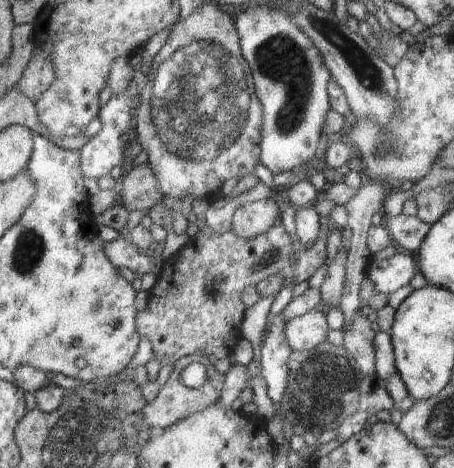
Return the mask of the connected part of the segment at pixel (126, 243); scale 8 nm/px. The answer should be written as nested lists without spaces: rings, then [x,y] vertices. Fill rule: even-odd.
[[[125,237],[103,242],[102,250],[116,268],[127,267],[127,269],[133,270],[133,273],[139,273],[140,275],[149,272],[157,275],[160,271],[160,262],[152,264],[151,257],[139,253],[138,248]]]

